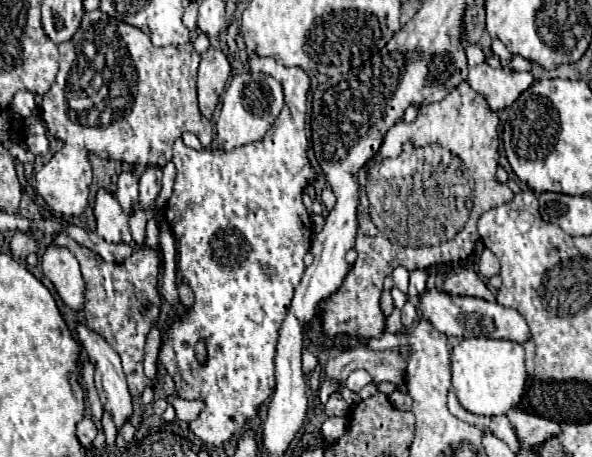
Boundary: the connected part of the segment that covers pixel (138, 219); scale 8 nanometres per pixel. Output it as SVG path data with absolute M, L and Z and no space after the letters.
M136 212L130 216L130 230L132 230L132 236L134 236L134 242L136 244L144 244L144 228L146 228L146 222L154 216L154 212Z

